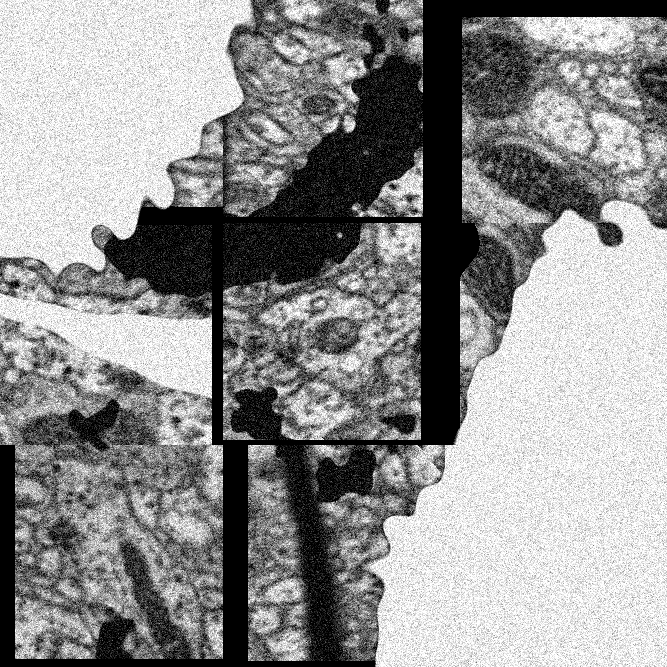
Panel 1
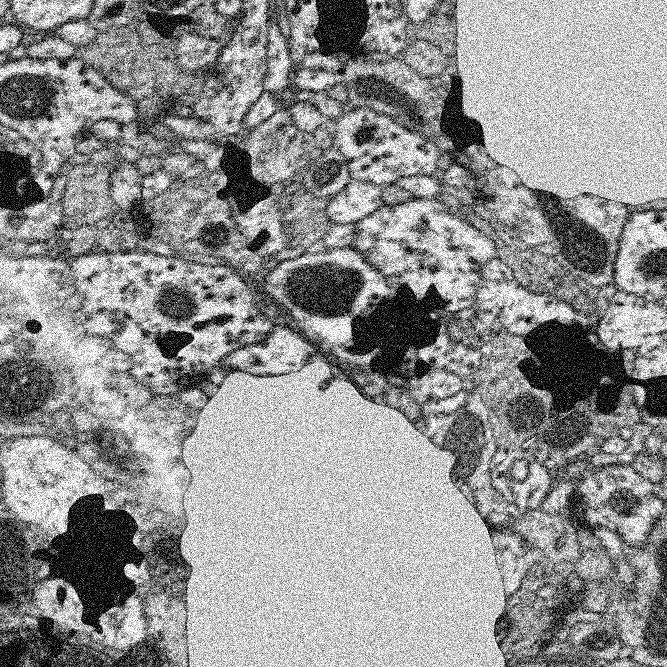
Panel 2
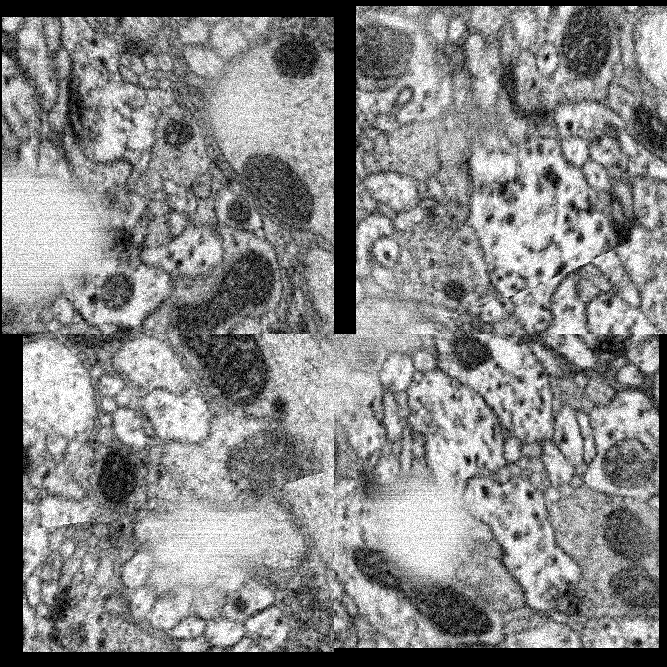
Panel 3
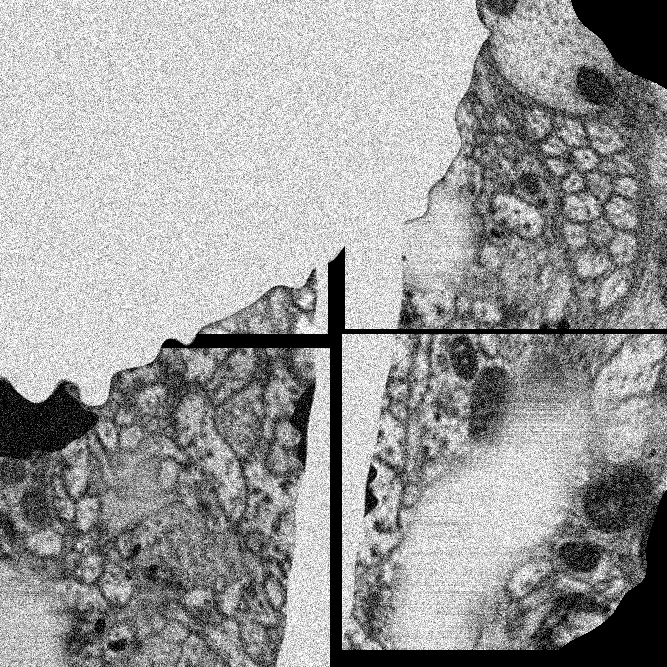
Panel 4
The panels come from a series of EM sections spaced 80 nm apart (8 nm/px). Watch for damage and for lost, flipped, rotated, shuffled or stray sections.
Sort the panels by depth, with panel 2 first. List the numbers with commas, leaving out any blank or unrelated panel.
2, 3, 1, 4

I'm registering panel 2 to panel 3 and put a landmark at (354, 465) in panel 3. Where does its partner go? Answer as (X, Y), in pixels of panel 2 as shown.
(442, 143)

